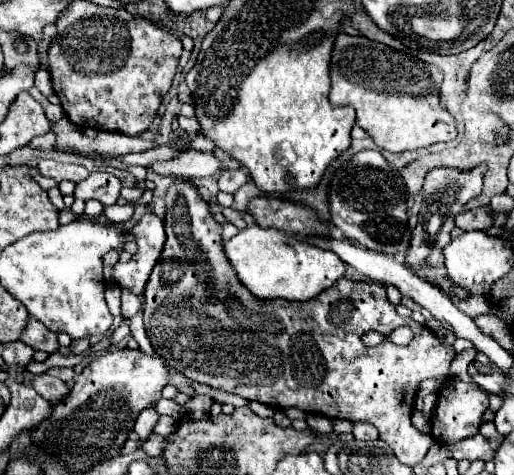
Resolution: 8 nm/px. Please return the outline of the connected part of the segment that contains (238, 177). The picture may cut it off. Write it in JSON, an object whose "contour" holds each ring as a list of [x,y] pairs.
{"contour":[[[242,169],[236,171],[222,171],[218,179],[218,187],[224,193],[236,193],[244,183],[248,181],[248,175]]]}

